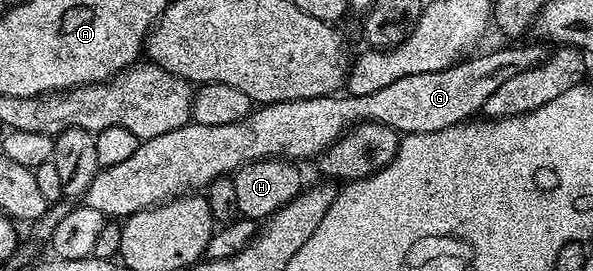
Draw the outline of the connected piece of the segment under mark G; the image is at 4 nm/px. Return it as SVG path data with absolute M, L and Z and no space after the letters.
M540 41L537 42L518 50L474 53L446 70L405 76L370 95L270 102L258 105L235 124L190 121L183 128L175 128L175 132L163 132L163 136L144 139L128 160L98 170L95 180L91 180L83 195L84 205L95 208L95 212L105 215L106 219L124 220L135 212L178 197L190 188L209 186L215 179L232 175L249 162L264 158L316 159L336 138L358 122L387 124L402 135L439 132L443 128L458 126L481 111L487 96L491 96L499 84L545 61L547 50L540 46Z

